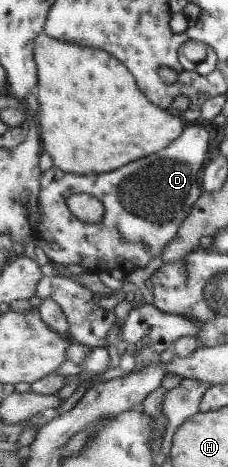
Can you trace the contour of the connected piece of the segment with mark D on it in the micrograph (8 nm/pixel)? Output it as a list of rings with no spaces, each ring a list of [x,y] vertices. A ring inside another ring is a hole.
[[[202,126],[185,127],[178,138],[158,153],[142,157],[138,161],[130,161],[128,165],[110,173],[80,175],[52,166],[41,172],[39,178],[38,222],[33,238],[38,239],[40,249],[49,261],[56,264],[81,265],[94,274],[120,269],[125,276],[133,270],[143,269],[154,257],[161,255],[164,246],[176,236],[178,227],[190,213],[194,202],[202,196],[198,173],[203,169],[208,147],[210,138]],[[74,193],[92,195],[104,204],[104,217],[100,225],[86,224],[71,212],[67,201]]]

